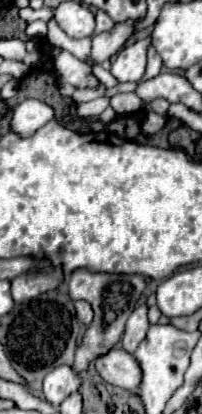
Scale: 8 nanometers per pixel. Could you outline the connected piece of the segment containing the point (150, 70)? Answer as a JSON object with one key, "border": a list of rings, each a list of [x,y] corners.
{"border":[[[151,46],[149,52],[147,52],[147,70],[145,70],[143,80],[151,80],[151,78],[155,78],[155,76],[161,72],[161,68],[163,68],[163,62],[161,62],[159,54],[155,52],[155,48]]]}

